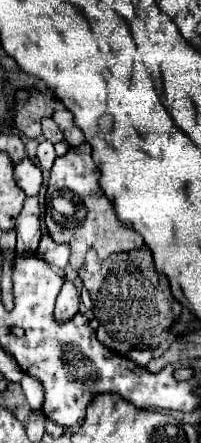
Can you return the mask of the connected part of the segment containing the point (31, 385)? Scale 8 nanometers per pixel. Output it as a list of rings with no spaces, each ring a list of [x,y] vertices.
[[[24,375],[22,381],[20,381],[20,385],[22,385],[22,391],[24,391],[30,407],[32,407],[34,411],[40,411],[42,401],[44,401],[44,391],[42,391],[38,379],[32,379],[30,375]]]

